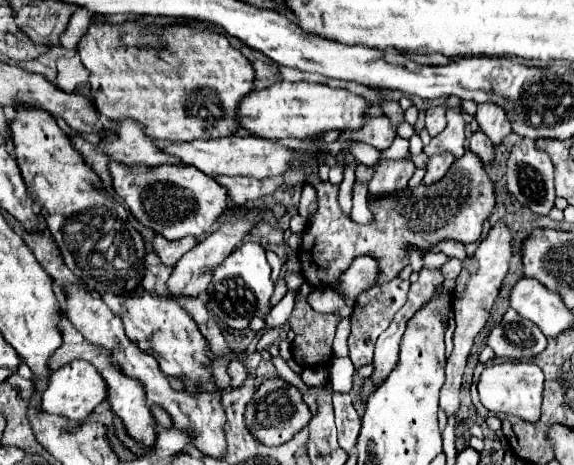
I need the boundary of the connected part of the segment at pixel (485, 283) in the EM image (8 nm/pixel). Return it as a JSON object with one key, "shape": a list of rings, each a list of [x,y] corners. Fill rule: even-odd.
{"shape":[[[497,220],[493,224],[493,228],[489,230],[487,238],[479,244],[477,252],[471,258],[463,260],[463,270],[455,280],[455,290],[453,290],[453,312],[455,312],[453,352],[445,364],[445,384],[441,388],[441,406],[443,406],[445,414],[457,414],[457,410],[459,410],[459,390],[461,390],[463,368],[465,368],[467,356],[473,348],[475,336],[487,324],[489,310],[493,308],[493,302],[501,290],[501,282],[507,276],[509,262],[513,256],[511,242],[513,242],[513,236],[511,236],[509,226],[503,220]]]}

